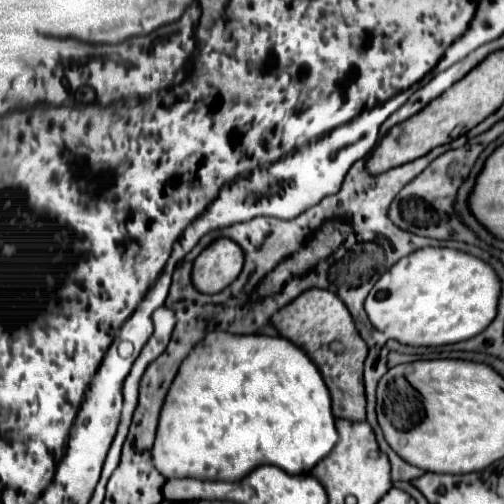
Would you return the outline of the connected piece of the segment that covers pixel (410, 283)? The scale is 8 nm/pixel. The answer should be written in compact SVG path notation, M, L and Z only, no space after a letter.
M419 248L387 270L365 300L377 330L409 346L445 346L483 332L497 316L501 280L477 256L451 248Z

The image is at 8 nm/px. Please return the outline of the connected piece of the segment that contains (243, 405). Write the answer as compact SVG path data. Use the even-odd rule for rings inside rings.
M209 332L203 338L203 342L195 346L191 356L187 360L183 360L179 374L175 376L175 382L169 388L169 394L167 394L167 400L163 404L163 412L159 418L159 426L157 426L153 460L155 460L155 468L159 468L159 472L163 472L163 476L167 476L167 478L191 476L191 478L201 478L201 480L241 480L247 472L251 472L251 468L257 468L259 464L275 464L289 474L309 474L313 470L313 466L333 450L335 442L337 442L337 428L335 428L335 416L331 410L331 394L327 390L327 384L325 384L321 372L299 346L295 346L287 338L273 338L273 336L261 336L261 334L237 336L237 334L229 334L229 332ZM191 404L203 404L203 408L207 408L205 416L201 416L201 422L197 422L197 428L195 428L195 414L199 410Z

